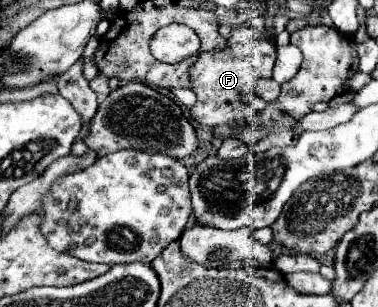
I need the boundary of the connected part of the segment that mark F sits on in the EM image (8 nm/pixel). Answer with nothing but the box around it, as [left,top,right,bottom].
[190,24,277,128]

